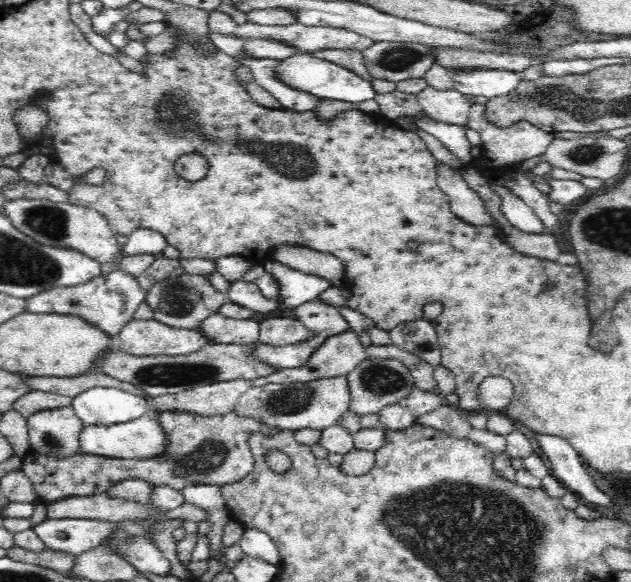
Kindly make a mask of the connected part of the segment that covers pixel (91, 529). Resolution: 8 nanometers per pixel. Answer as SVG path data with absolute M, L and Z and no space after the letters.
M50 519L34 525L33 530L46 547L72 553L79 553L102 546L114 533L116 522L97 519Z

